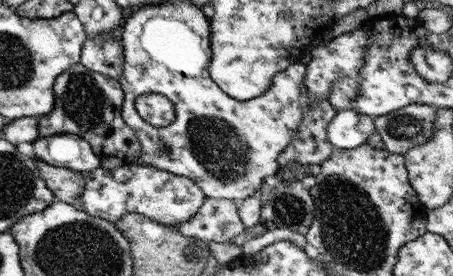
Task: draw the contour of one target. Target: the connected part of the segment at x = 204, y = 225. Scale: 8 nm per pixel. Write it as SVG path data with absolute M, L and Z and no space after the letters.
M207 197L194 217L175 225L175 228L185 236L199 240L229 242L246 228L238 214L238 202L229 198Z

